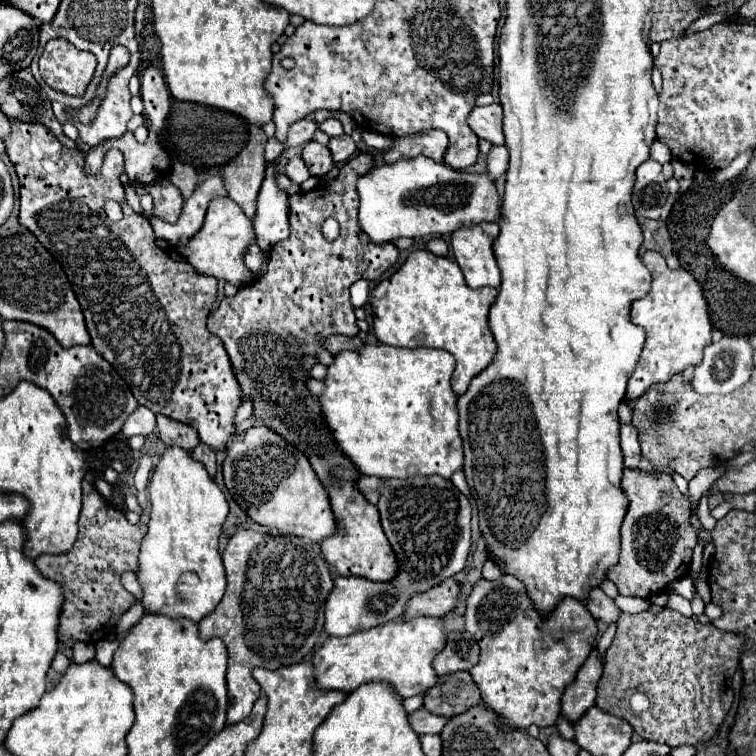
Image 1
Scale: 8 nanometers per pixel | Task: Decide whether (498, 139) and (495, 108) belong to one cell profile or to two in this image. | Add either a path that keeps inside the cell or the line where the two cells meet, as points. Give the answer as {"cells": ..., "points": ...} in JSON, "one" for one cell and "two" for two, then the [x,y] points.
{"cells":"one","points":[[497,121]]}

